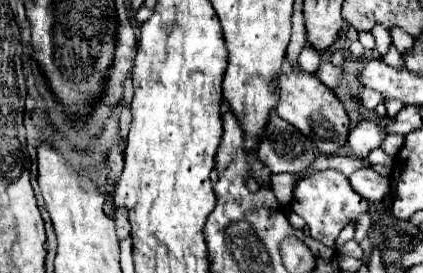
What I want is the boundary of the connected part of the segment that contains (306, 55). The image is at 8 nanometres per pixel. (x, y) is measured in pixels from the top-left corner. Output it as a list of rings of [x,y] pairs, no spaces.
[[[305,46],[298,57],[301,69],[310,74],[316,74],[321,61],[320,54],[310,46]]]

